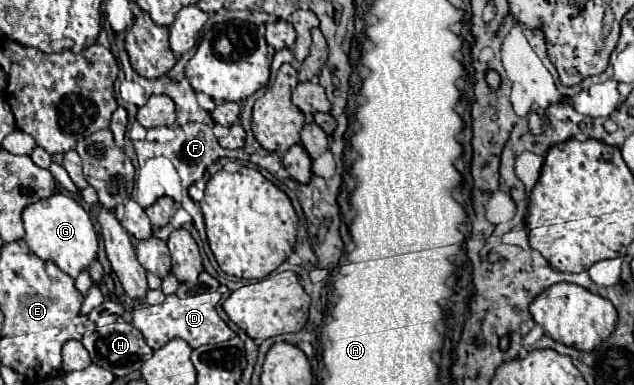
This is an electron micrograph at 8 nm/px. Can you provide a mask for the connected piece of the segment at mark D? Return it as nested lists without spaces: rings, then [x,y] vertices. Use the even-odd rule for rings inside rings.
[[[218,288],[216,292],[206,292],[198,296],[188,296],[188,298],[178,298],[176,294],[166,296],[166,300],[158,306],[144,306],[138,304],[132,310],[132,324],[144,334],[144,340],[152,350],[162,348],[168,344],[172,338],[182,338],[186,340],[192,348],[198,348],[202,344],[218,344],[234,338],[234,330],[218,316],[216,304],[220,296],[226,292],[226,288]]]

